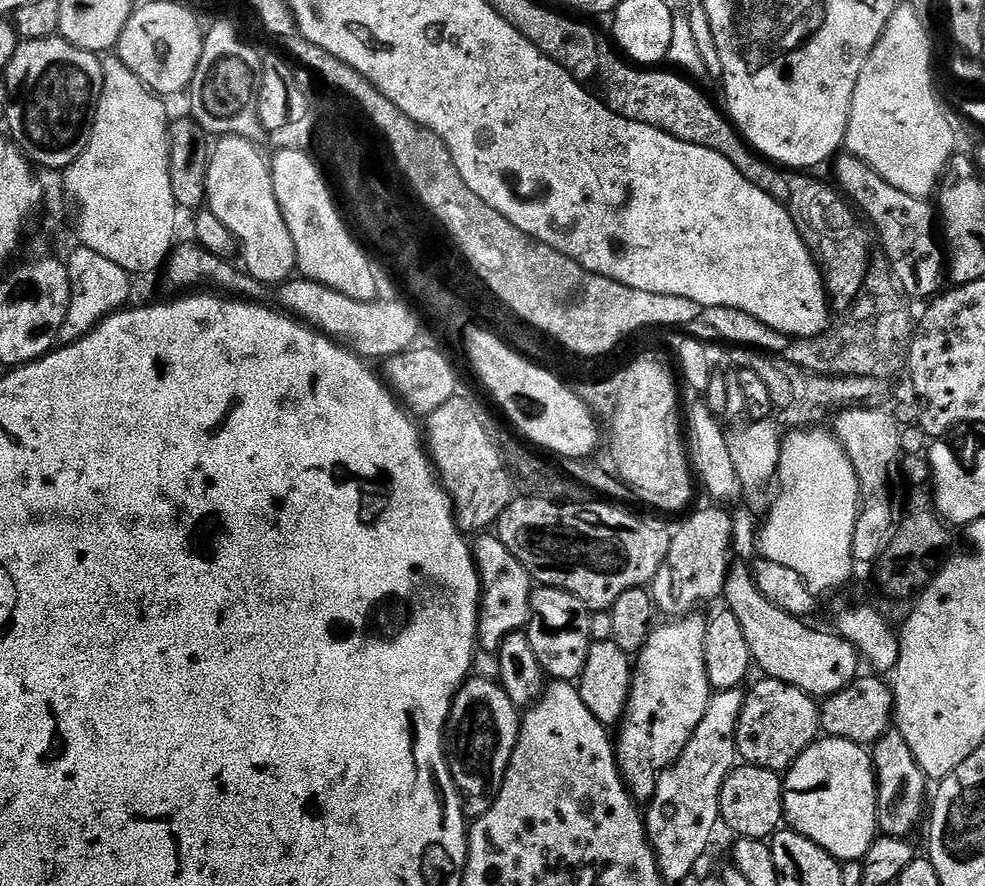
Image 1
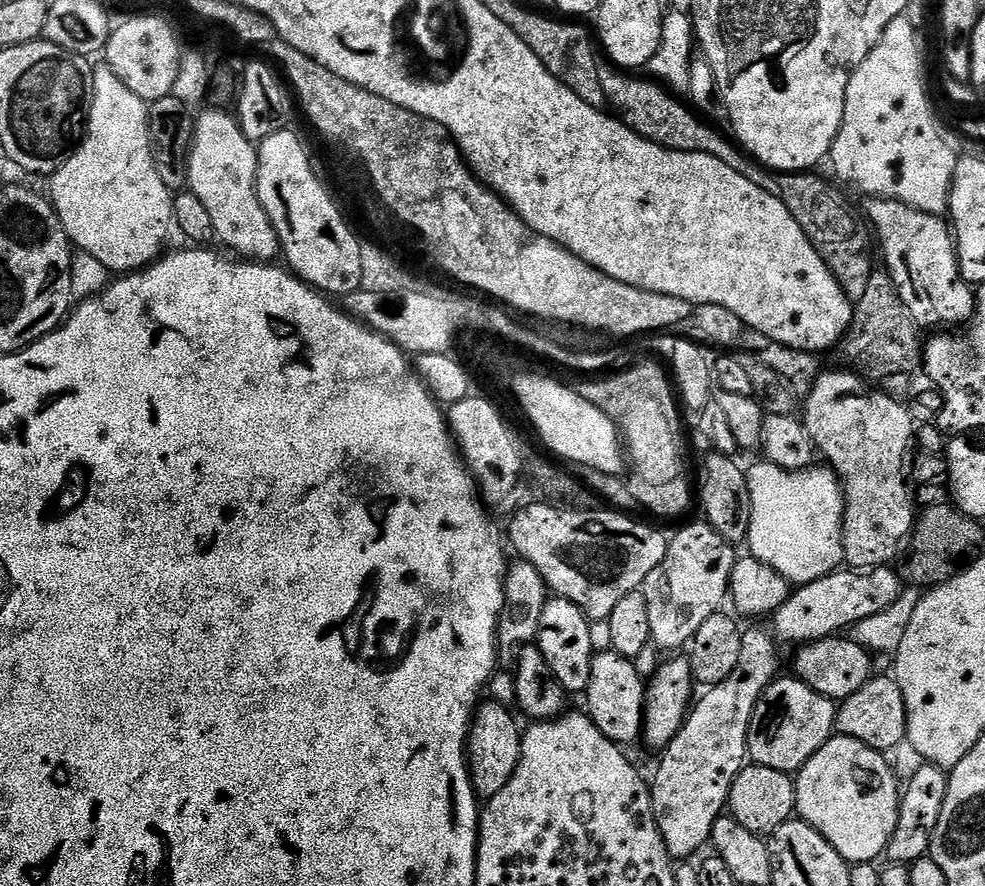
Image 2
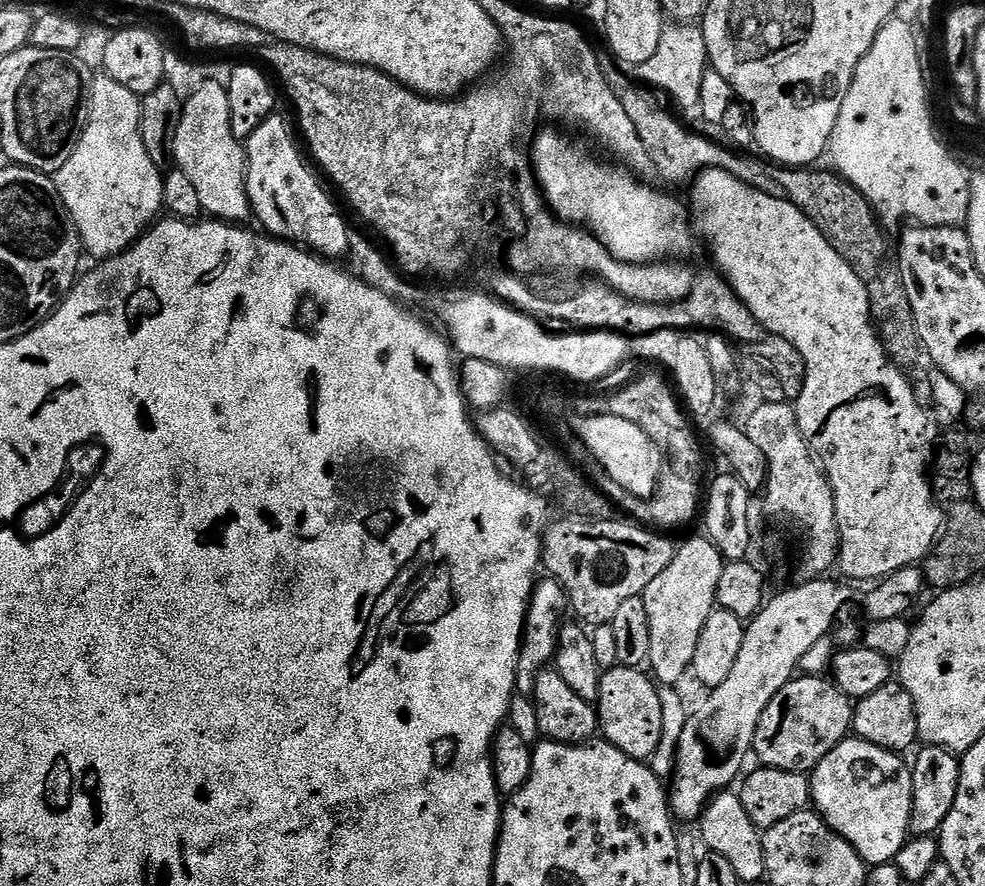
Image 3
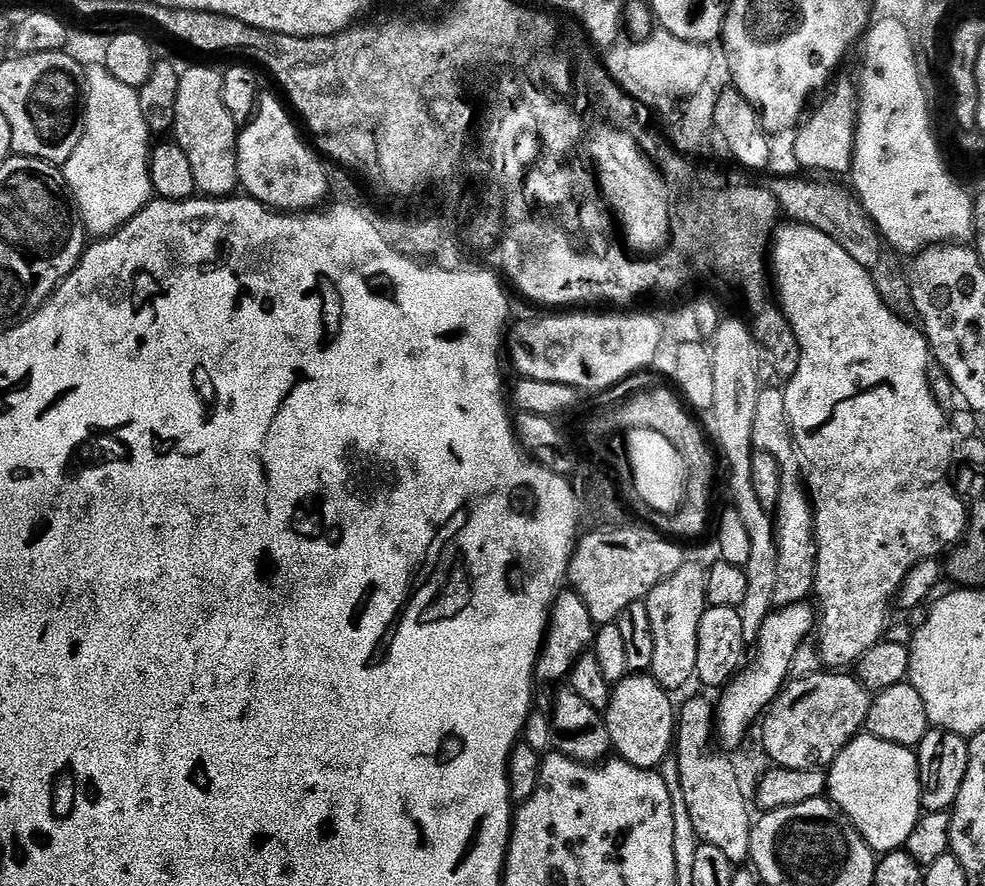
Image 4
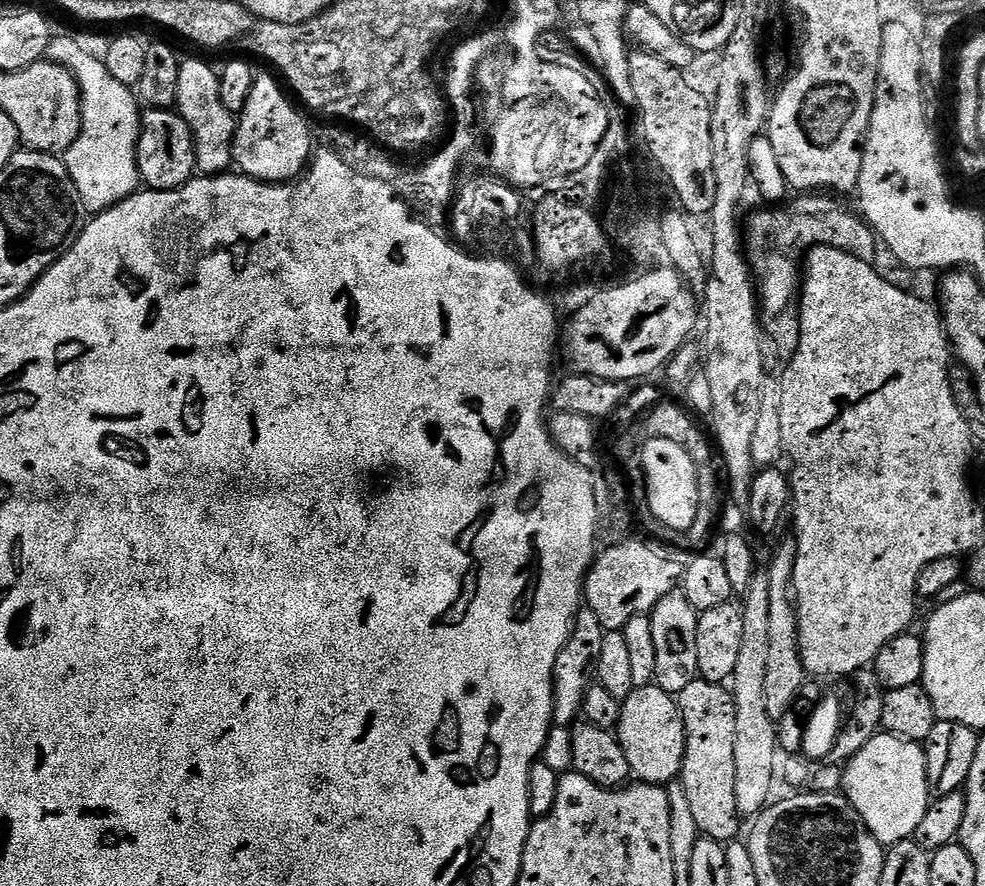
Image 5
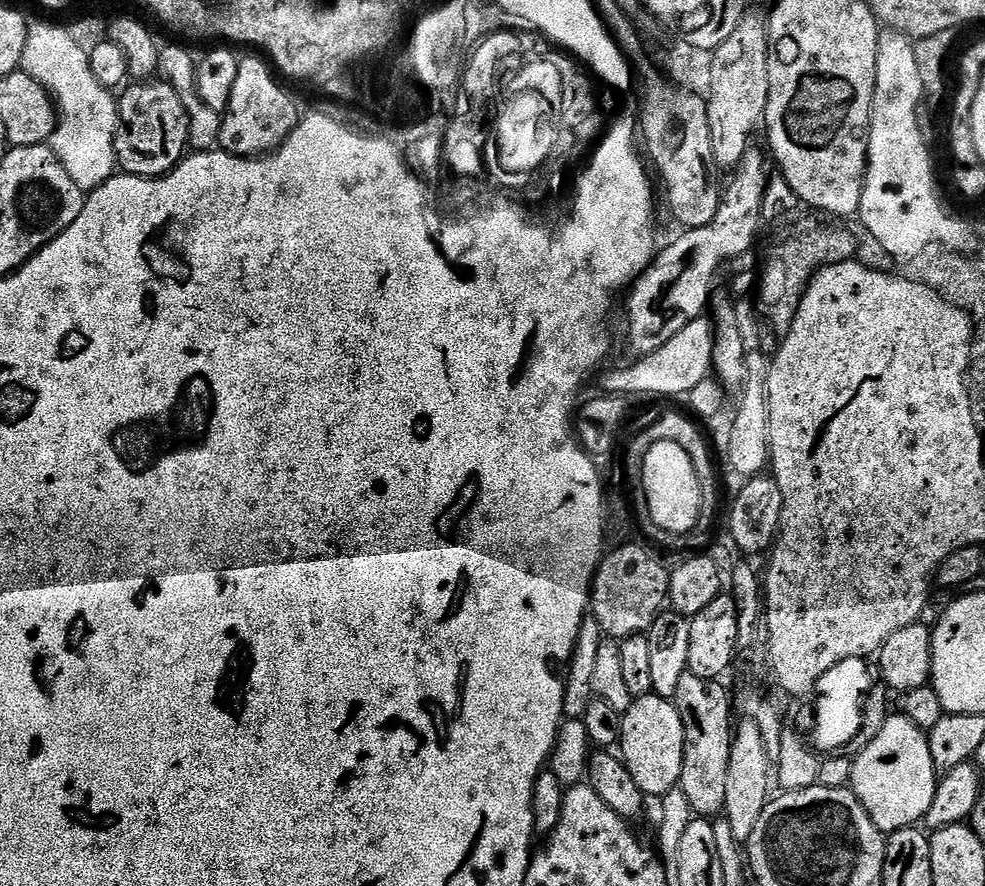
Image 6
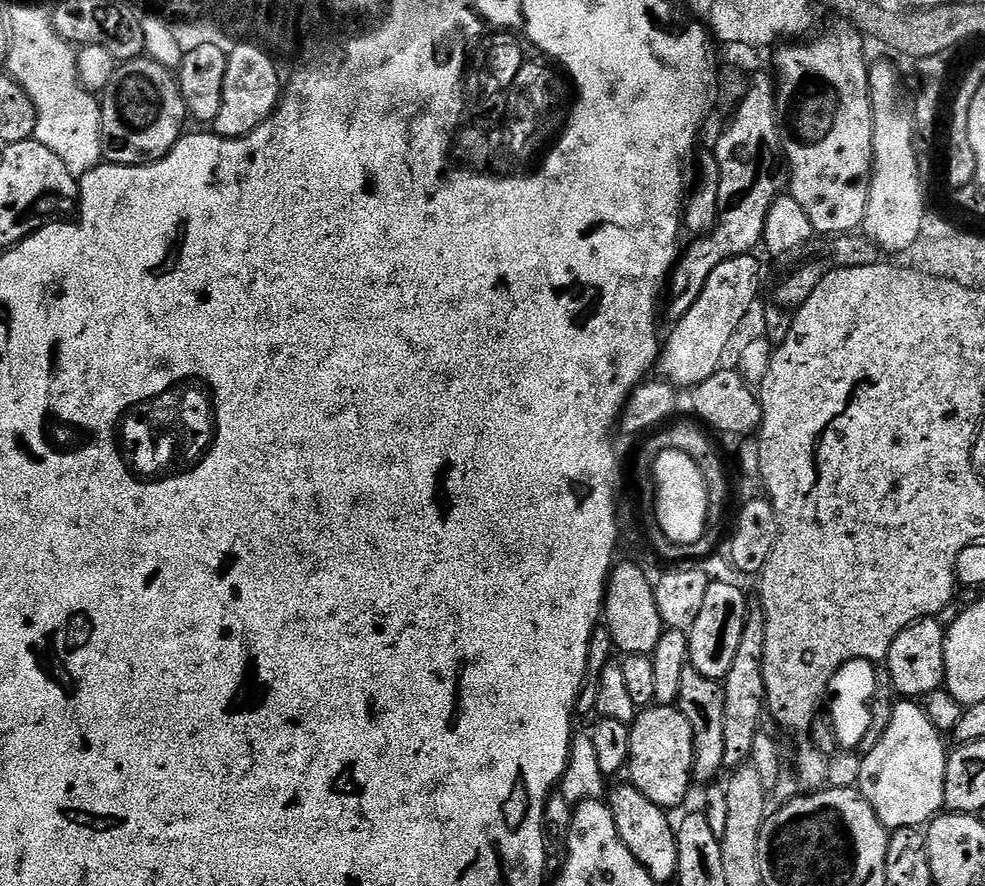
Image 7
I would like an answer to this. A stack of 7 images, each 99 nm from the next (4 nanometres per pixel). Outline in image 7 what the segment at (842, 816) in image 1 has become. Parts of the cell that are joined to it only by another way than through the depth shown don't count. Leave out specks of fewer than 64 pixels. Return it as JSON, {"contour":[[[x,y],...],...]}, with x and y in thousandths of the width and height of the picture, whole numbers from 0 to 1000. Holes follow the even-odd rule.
{"contour":[[[930,792],[914,793],[907,798],[904,819],[899,819],[899,828],[895,828],[891,842],[875,854],[875,874],[871,886],[871,893],[883,905],[889,922],[903,937],[934,935],[958,912],[958,884],[962,863],[959,832],[946,818],[944,810],[940,810],[937,798]]]}

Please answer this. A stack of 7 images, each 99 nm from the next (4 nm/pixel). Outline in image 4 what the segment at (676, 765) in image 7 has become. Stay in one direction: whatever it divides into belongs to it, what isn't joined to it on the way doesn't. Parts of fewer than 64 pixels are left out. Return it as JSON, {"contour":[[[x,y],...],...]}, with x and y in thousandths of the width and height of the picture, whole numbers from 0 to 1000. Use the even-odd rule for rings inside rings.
{"contour":[[[639,761],[622,775],[615,812],[621,843],[628,857],[659,869],[669,868],[677,853],[679,857],[688,821],[688,799],[681,789],[675,777],[658,761]]]}

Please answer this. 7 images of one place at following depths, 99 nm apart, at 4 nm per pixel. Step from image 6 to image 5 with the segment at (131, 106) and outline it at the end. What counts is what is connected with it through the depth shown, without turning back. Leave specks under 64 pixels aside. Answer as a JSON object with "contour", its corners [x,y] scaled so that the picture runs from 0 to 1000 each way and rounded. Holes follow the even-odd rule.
{"contour":[[[151,122],[142,132],[142,153],[138,157],[138,192],[142,207],[155,217],[172,217],[196,202],[199,167],[196,151],[178,125]]]}

